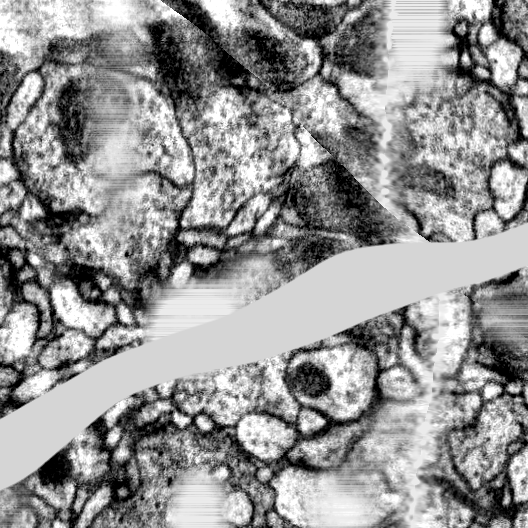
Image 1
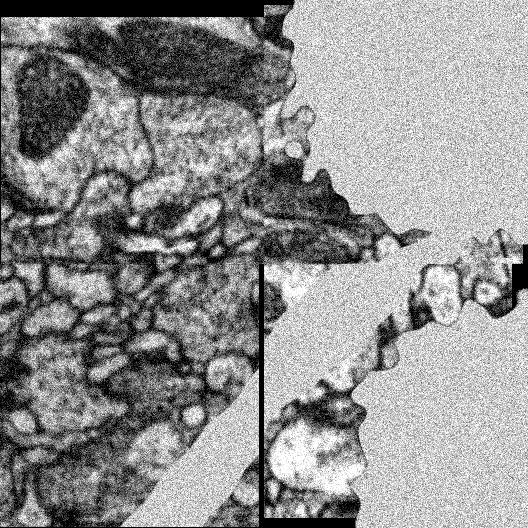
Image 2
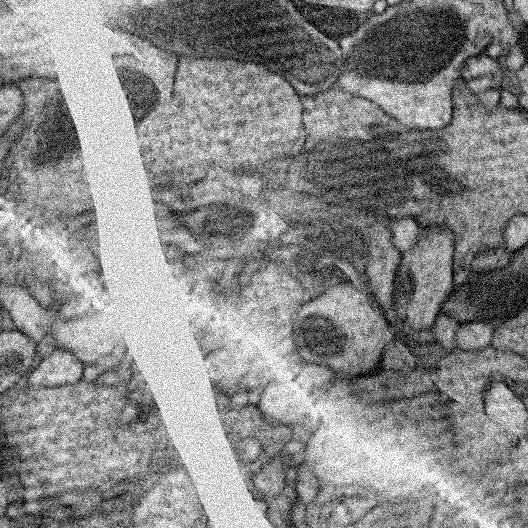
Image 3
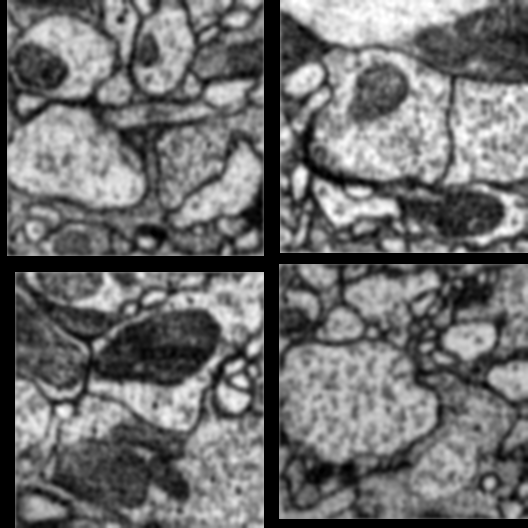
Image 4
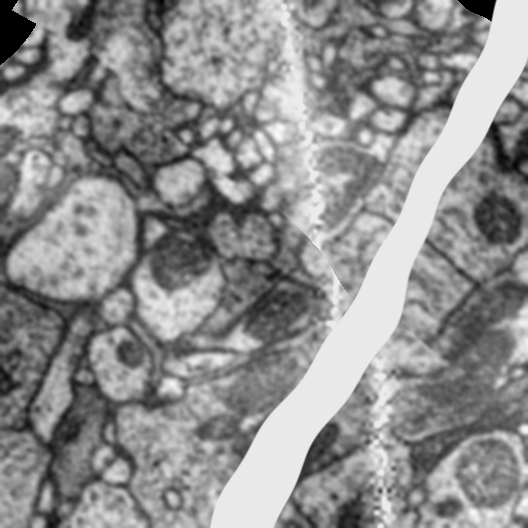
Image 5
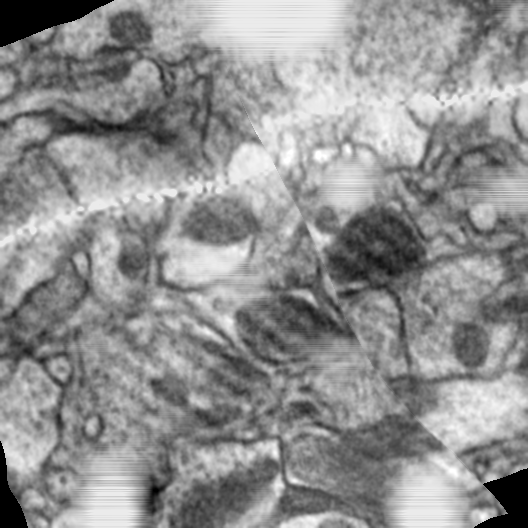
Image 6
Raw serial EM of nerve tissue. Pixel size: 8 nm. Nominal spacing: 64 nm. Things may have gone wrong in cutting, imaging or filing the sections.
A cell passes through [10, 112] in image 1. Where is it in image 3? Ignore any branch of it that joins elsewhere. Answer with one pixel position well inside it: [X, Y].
[2, 110]

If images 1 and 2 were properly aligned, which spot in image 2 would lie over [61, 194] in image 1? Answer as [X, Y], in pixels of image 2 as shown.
[29, 193]

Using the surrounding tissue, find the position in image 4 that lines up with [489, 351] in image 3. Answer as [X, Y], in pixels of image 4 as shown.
[237, 108]

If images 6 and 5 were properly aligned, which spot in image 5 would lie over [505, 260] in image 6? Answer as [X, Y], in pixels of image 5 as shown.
[440, 115]

